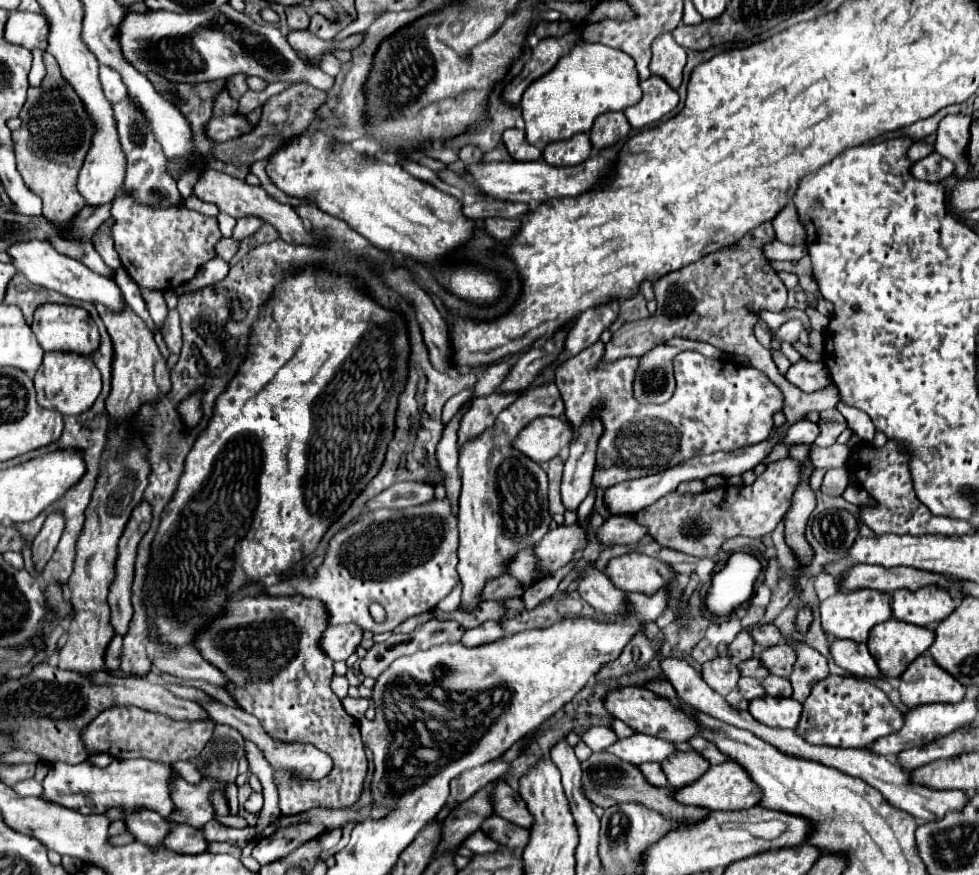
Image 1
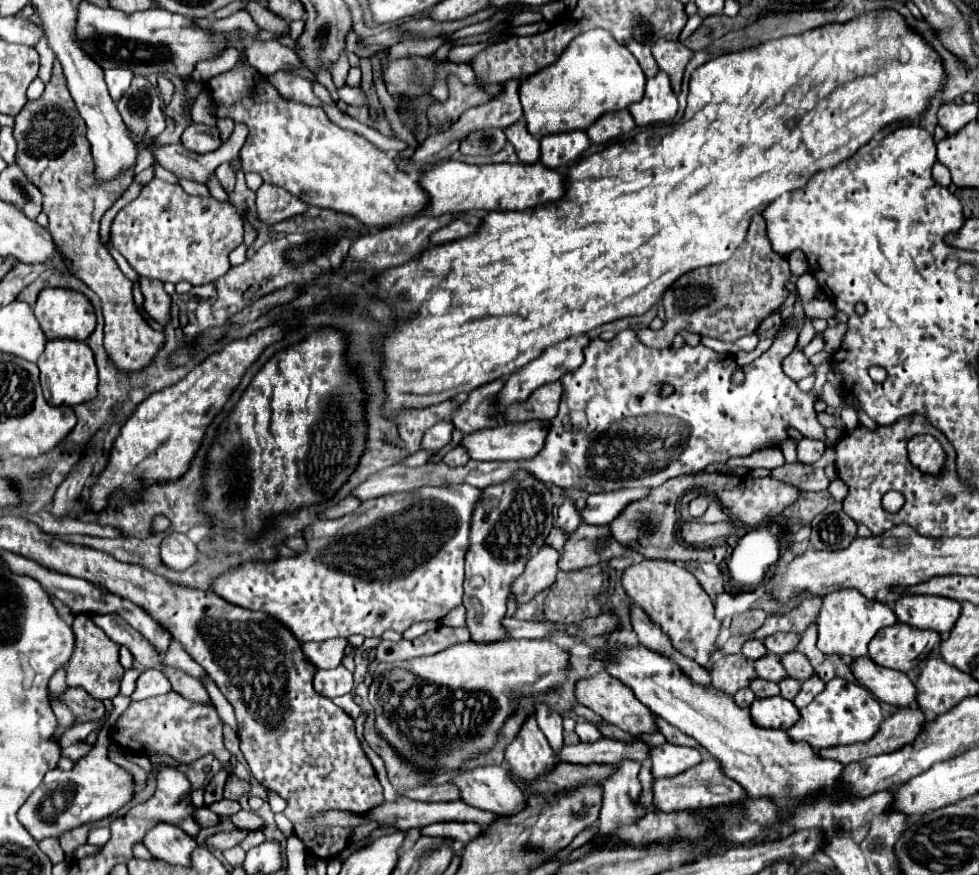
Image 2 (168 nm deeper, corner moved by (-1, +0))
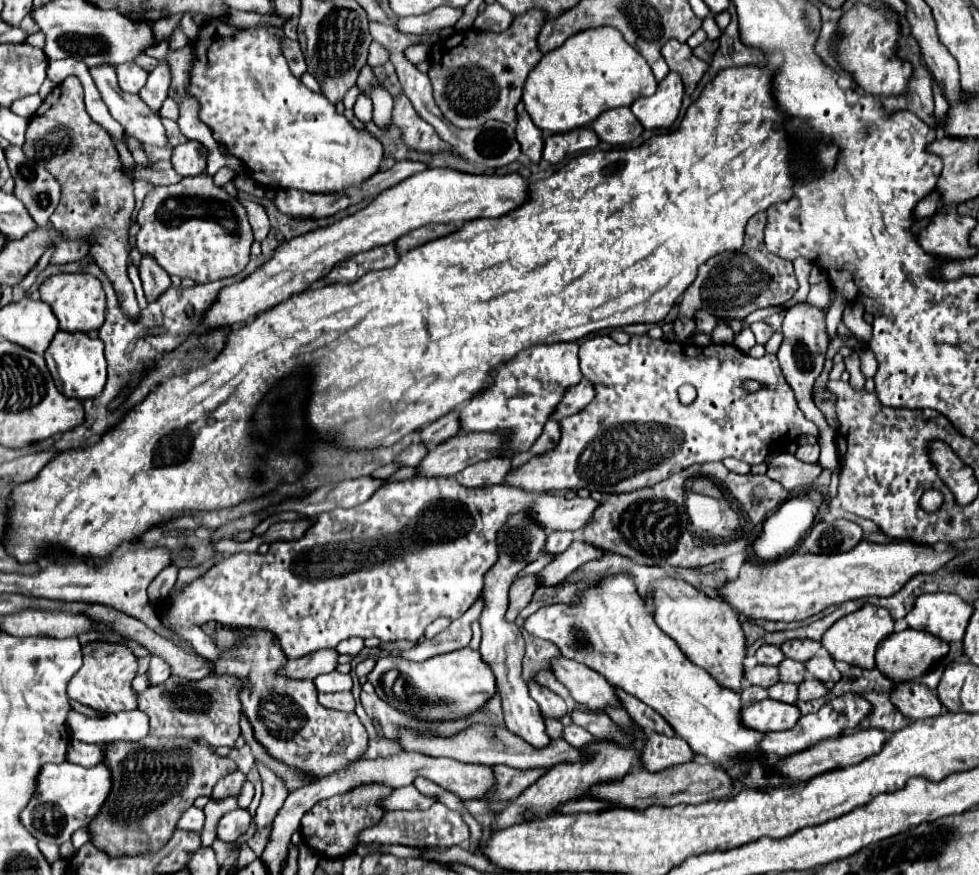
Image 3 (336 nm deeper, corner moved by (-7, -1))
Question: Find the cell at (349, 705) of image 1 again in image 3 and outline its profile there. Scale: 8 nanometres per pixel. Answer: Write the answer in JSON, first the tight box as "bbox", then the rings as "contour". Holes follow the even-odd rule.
{"bbox":[319,691,355,713],"contour":[[[349,691],[347,693],[319,693],[319,703],[323,707],[335,709],[335,711],[347,711],[347,713],[355,709],[355,699]]]}

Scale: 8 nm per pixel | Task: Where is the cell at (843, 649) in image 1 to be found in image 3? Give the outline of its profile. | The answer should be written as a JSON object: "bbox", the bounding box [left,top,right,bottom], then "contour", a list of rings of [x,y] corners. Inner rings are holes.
{"bbox":[891,681,943,721],"contour":[[[915,681],[899,683],[891,693],[891,701],[905,717],[913,721],[937,717],[943,711],[941,701],[937,701],[937,693]]]}

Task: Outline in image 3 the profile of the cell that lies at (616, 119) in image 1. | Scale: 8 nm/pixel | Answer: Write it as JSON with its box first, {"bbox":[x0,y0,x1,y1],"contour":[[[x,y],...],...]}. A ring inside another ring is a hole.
{"bbox":[593,107,643,145],"contour":[[[617,107],[601,113],[593,121],[597,137],[609,145],[629,145],[643,133],[643,125],[629,107]]]}

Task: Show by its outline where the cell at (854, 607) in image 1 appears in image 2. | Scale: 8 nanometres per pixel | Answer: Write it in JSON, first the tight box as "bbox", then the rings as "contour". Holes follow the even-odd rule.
{"bbox":[817,590,897,658],"contour":[[[851,590],[831,592],[831,596],[823,596],[823,606],[817,616],[817,628],[819,628],[817,648],[825,654],[859,658],[867,654],[867,644],[877,634],[877,630],[885,626],[893,626],[895,622],[897,616],[893,608],[885,602],[867,600],[865,596],[859,596],[859,592],[851,592]]]}

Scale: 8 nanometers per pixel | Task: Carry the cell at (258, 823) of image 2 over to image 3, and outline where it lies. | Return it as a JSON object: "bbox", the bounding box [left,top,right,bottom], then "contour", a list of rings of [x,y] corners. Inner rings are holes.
{"bbox":[217,809,251,843],"contour":[[[235,809],[225,813],[217,823],[217,839],[227,843],[237,841],[247,831],[249,821],[251,821],[251,815],[245,809]]]}

